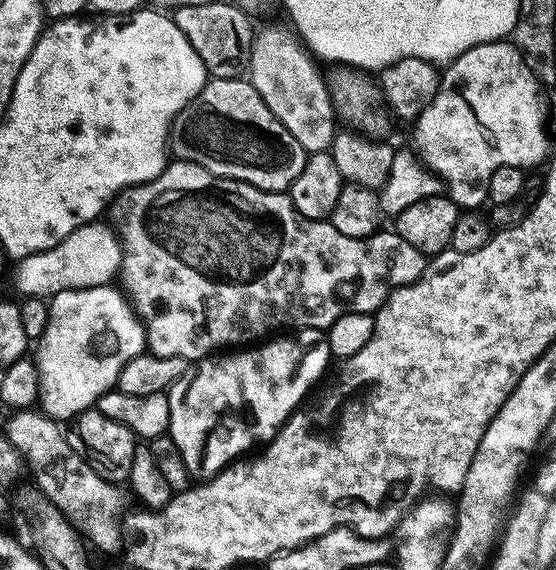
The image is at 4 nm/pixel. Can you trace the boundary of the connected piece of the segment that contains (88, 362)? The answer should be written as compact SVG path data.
M112 286L64 290L49 297L50 317L44 326L44 334L36 342L32 352L38 368L38 404L41 411L57 422L69 422L85 408L93 408L105 392L118 383L120 370L132 358L141 356L146 348L146 334L134 315L123 293Z

